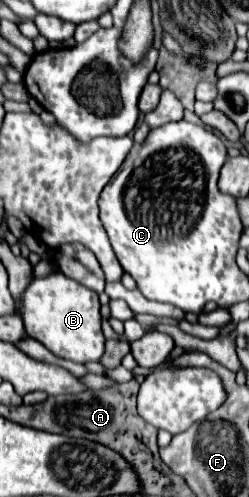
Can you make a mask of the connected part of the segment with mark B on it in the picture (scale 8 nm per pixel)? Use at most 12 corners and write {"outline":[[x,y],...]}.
{"outline":[[62,272],[20,302],[26,334],[54,356],[100,362],[96,292]]}

